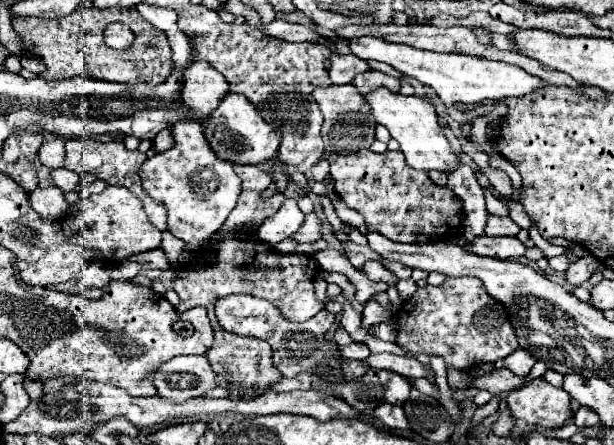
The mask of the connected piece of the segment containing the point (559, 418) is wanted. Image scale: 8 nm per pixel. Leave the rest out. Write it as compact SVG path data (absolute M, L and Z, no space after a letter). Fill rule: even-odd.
M544 378L508 392L506 404L516 420L536 424L540 428L562 426L570 414L570 396L562 388L554 388Z

